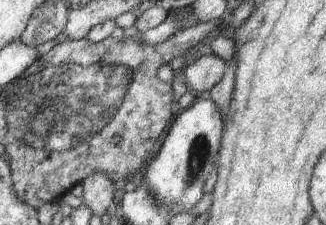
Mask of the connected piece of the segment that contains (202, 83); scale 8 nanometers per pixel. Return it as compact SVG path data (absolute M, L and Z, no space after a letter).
M208 53L184 67L184 75L188 80L187 86L196 95L211 91L225 73L226 62L214 53Z

